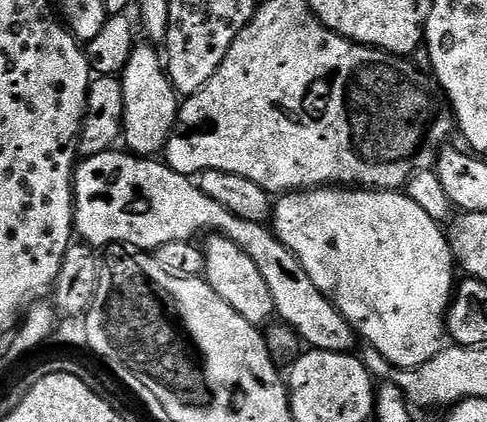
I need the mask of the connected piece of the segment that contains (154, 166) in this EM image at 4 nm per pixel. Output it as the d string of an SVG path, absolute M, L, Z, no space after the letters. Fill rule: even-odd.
M118 152L82 157L74 170L74 232L85 244L115 244L134 251L153 251L164 247L164 243L194 241L197 233L227 237L256 263L264 283L268 283L268 291L272 291L275 314L298 334L299 342L311 349L337 353L349 353L355 348L356 334L348 319L308 279L308 271L280 243L273 228L232 215L228 207L208 199L191 178L172 171L161 160Z

